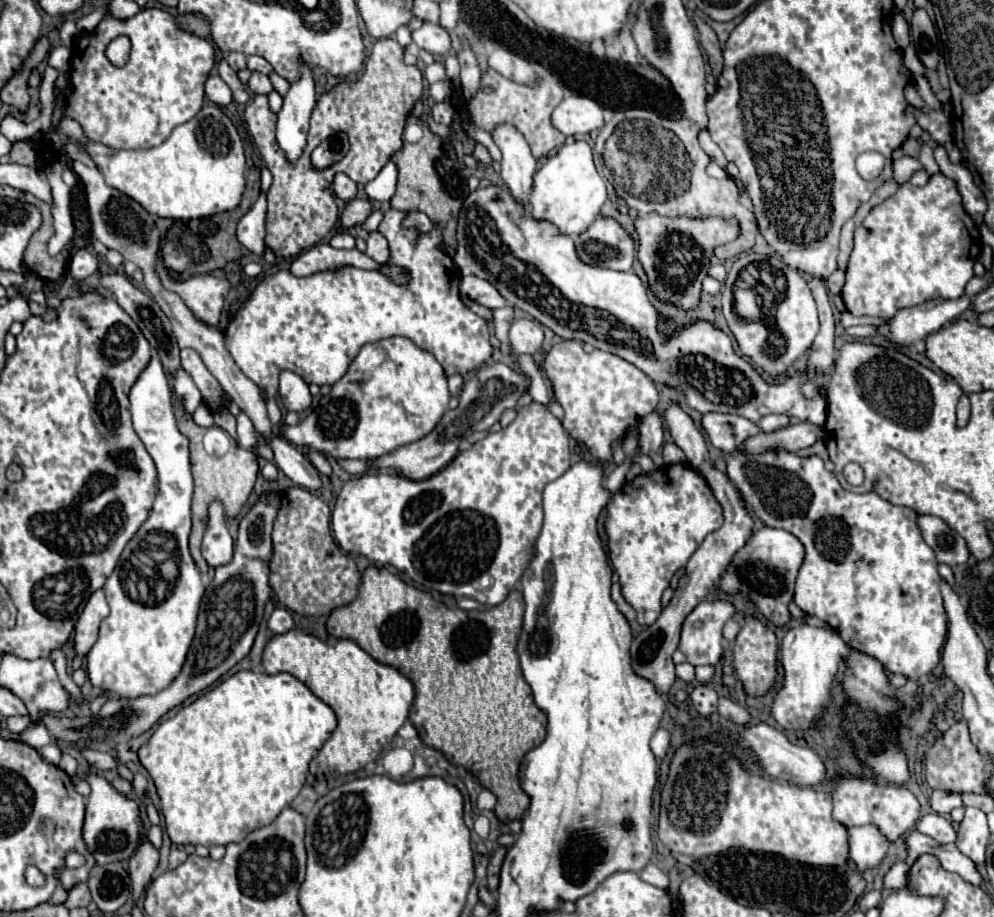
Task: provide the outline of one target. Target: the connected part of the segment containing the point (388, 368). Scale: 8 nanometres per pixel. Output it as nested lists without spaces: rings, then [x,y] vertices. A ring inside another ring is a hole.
[[[393,336],[389,340],[365,344],[349,364],[345,376],[331,386],[331,392],[325,398],[321,398],[317,412],[311,412],[295,426],[281,424],[281,434],[293,444],[311,446],[317,452],[329,454],[333,458],[377,458],[429,434],[445,414],[449,398],[451,394],[447,388],[447,376],[433,354],[417,348],[405,336]]]

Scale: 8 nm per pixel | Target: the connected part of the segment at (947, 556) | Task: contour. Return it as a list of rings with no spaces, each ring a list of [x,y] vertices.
[[[917,514],[917,524],[923,540],[935,552],[939,562],[945,562],[949,566],[967,562],[969,550],[965,540],[957,532],[953,532],[945,520],[931,514]]]

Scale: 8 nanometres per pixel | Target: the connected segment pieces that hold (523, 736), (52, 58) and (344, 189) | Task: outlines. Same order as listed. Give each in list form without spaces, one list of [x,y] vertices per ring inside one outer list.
[[[369,566],[363,572],[357,598],[333,610],[327,620],[331,636],[355,640],[377,662],[397,668],[413,682],[415,702],[409,720],[417,728],[421,740],[443,752],[451,764],[467,768],[479,778],[483,788],[497,796],[495,814],[503,824],[521,818],[529,808],[529,796],[521,790],[517,778],[519,762],[531,748],[543,742],[547,728],[547,716],[533,702],[531,688],[519,666],[517,640],[523,626],[523,610],[525,604],[519,590],[511,590],[501,604],[487,610],[465,612],[461,608],[447,608],[429,592],[405,584],[387,568]]]
[[[65,46],[53,48],[51,54],[49,54],[49,64],[55,66],[57,70],[69,70],[69,66],[71,66],[71,52],[69,52],[69,48],[65,48]]]
[[[337,174],[331,188],[333,188],[335,196],[345,200],[345,202],[349,202],[349,200],[353,200],[357,196],[357,184],[347,174]]]

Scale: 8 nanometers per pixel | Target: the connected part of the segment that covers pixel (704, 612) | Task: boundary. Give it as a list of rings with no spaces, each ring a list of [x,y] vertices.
[[[727,600],[701,602],[683,622],[679,650],[693,666],[717,664],[723,656],[721,630],[733,616],[735,608]]]

